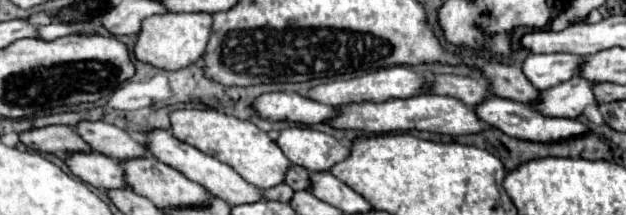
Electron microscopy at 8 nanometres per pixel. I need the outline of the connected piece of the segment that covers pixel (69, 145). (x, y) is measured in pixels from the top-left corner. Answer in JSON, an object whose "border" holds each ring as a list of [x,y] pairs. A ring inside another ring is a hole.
{"border":[[[49,125],[41,129],[29,129],[19,133],[19,141],[27,149],[53,153],[53,155],[73,153],[73,151],[91,151],[89,145],[85,145],[85,141],[81,141],[81,137],[69,125]]]}

